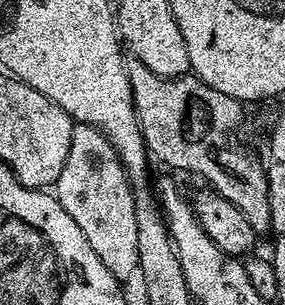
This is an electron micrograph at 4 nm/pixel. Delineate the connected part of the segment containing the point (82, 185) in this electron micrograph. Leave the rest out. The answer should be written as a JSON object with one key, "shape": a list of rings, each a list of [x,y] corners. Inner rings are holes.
{"shape":[[[74,123],[71,150],[67,150],[67,162],[63,162],[63,170],[55,185],[55,195],[63,210],[75,218],[75,226],[83,230],[83,238],[91,242],[91,250],[99,254],[99,262],[103,262],[103,266],[107,266],[107,270],[111,270],[111,274],[119,281],[128,282],[132,276],[134,279],[139,272],[139,226],[135,226],[133,189],[117,151],[99,129],[89,124]]]}

